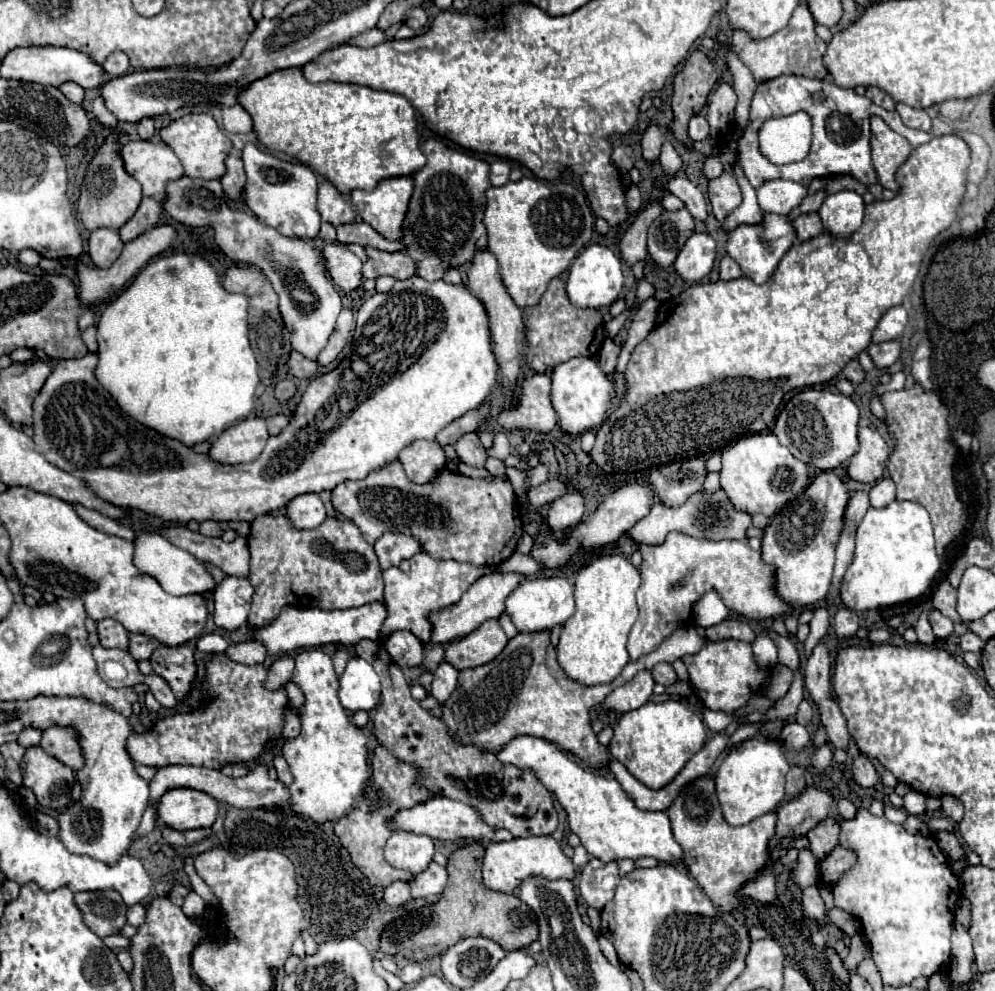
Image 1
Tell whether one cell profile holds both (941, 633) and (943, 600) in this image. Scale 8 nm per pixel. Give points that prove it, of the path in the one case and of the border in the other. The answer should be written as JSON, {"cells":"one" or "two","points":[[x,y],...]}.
{"cells":"two","points":[[934,608],[938,609],[940,613],[943,613],[946,617],[949,617],[953,622],[955,622]]}

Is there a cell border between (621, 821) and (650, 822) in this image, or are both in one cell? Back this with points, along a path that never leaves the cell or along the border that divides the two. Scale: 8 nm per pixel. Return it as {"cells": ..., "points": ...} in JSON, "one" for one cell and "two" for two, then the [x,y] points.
{"cells":"one","points":[[647,834]]}

